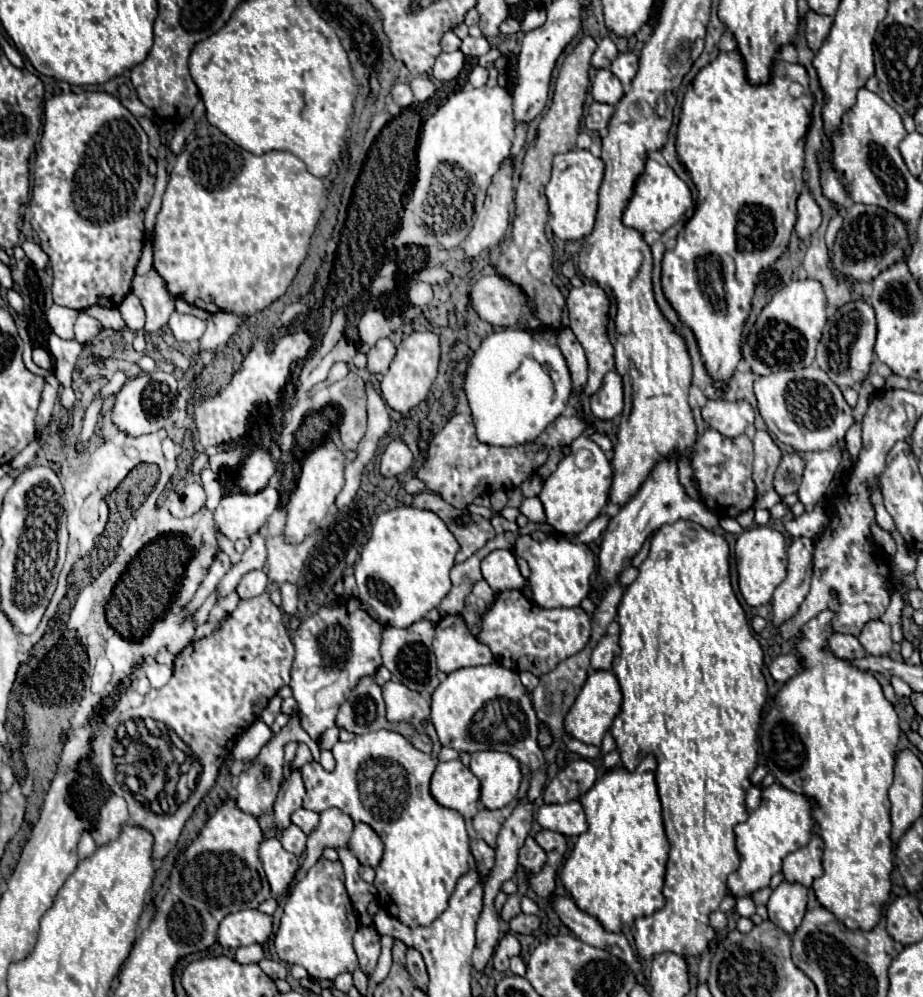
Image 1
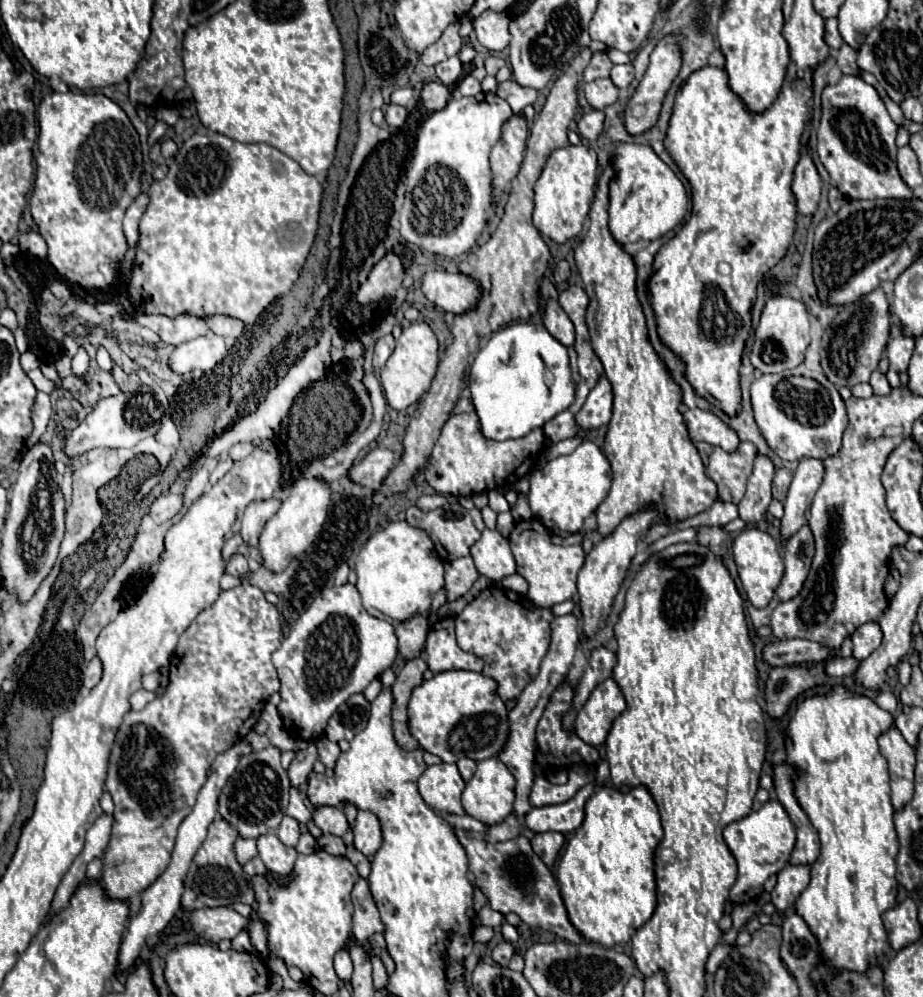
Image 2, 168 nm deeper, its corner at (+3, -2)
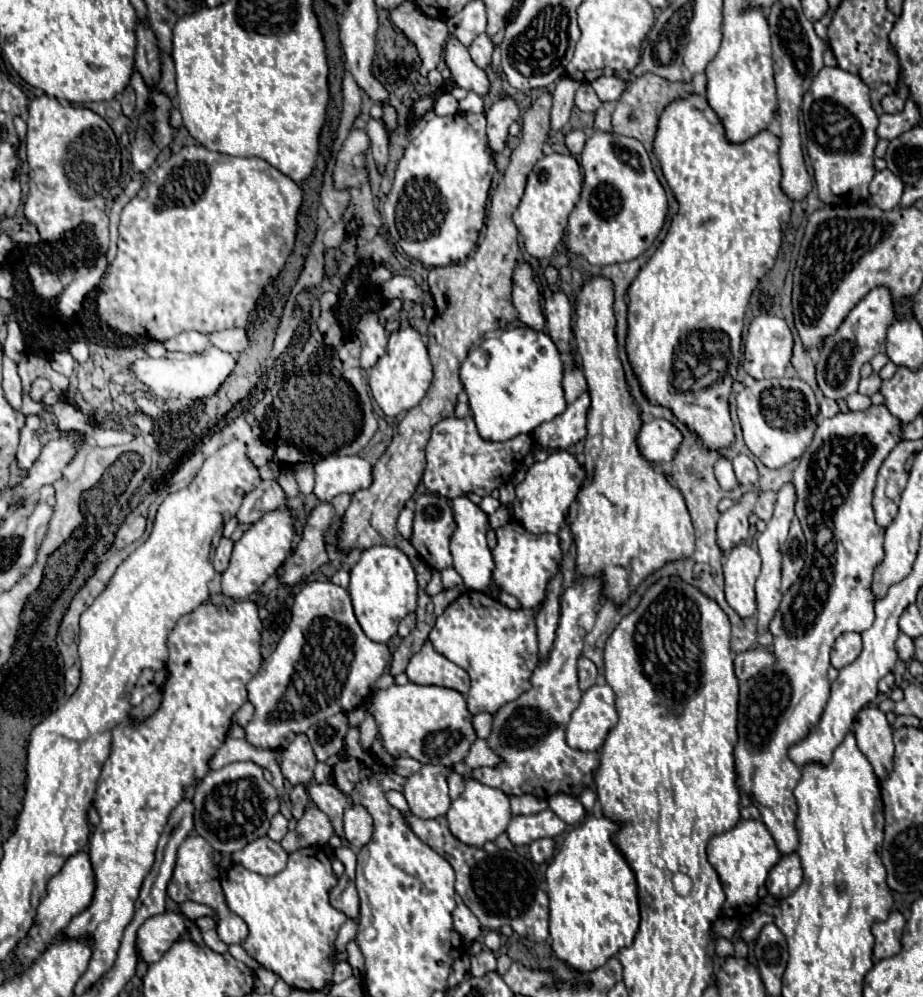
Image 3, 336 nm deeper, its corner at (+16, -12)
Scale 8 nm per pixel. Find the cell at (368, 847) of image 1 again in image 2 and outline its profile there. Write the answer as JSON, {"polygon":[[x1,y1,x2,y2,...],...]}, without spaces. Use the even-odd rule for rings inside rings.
{"polygon":[[359,810,353,834,355,834,355,848,359,852,363,852,367,858,371,858,377,852,377,848,381,846,381,840,383,840,381,824,379,824,377,816,369,810]]}

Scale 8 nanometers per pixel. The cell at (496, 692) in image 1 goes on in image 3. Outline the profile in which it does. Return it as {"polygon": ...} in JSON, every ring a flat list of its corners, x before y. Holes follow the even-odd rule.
{"polygon":[[408,682,406,686,392,684,374,694,368,710,374,714,384,748,394,756,410,756,422,764,454,766,466,760,472,744,478,740,472,726,472,714,466,706,464,694,444,686,420,686]]}

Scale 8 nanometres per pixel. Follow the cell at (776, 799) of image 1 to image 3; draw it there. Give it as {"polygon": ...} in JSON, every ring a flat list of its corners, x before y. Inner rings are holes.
{"polygon":[[740,820,732,830,714,836,708,844,708,860,720,876,726,892,722,914,728,918,740,918,750,914,758,904,758,888,764,886,768,872,782,858,776,840,768,832,762,820]]}

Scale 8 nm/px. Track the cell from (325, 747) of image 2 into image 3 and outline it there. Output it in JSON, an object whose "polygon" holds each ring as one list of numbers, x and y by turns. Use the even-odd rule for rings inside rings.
{"polygon":[[318,762,316,768,314,768,314,780,316,780,318,784,328,784,328,782,332,782,332,768,330,768,328,764,324,764,324,762]]}

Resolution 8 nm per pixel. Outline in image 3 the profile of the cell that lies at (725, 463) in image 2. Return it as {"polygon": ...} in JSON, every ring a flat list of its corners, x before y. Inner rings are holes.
{"polygon":[[738,454,732,460,732,464,734,464,734,474,736,474,740,484,754,484,758,480,758,470,746,454]]}

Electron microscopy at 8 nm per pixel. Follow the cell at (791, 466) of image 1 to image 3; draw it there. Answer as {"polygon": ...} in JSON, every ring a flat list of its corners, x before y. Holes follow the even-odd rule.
{"polygon":[[758,492,758,502,754,506,754,514,758,518,762,518,764,522,768,522,772,518,774,512,774,500,776,500,776,492]]}

